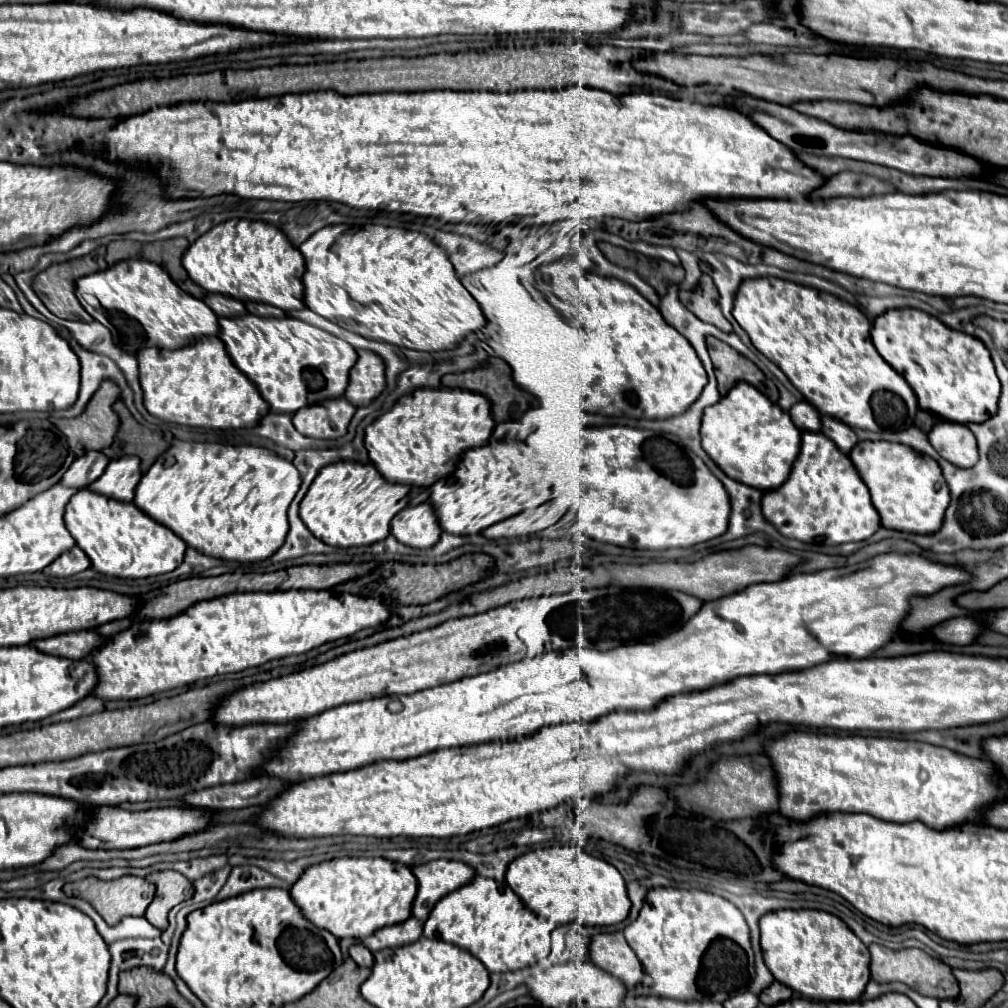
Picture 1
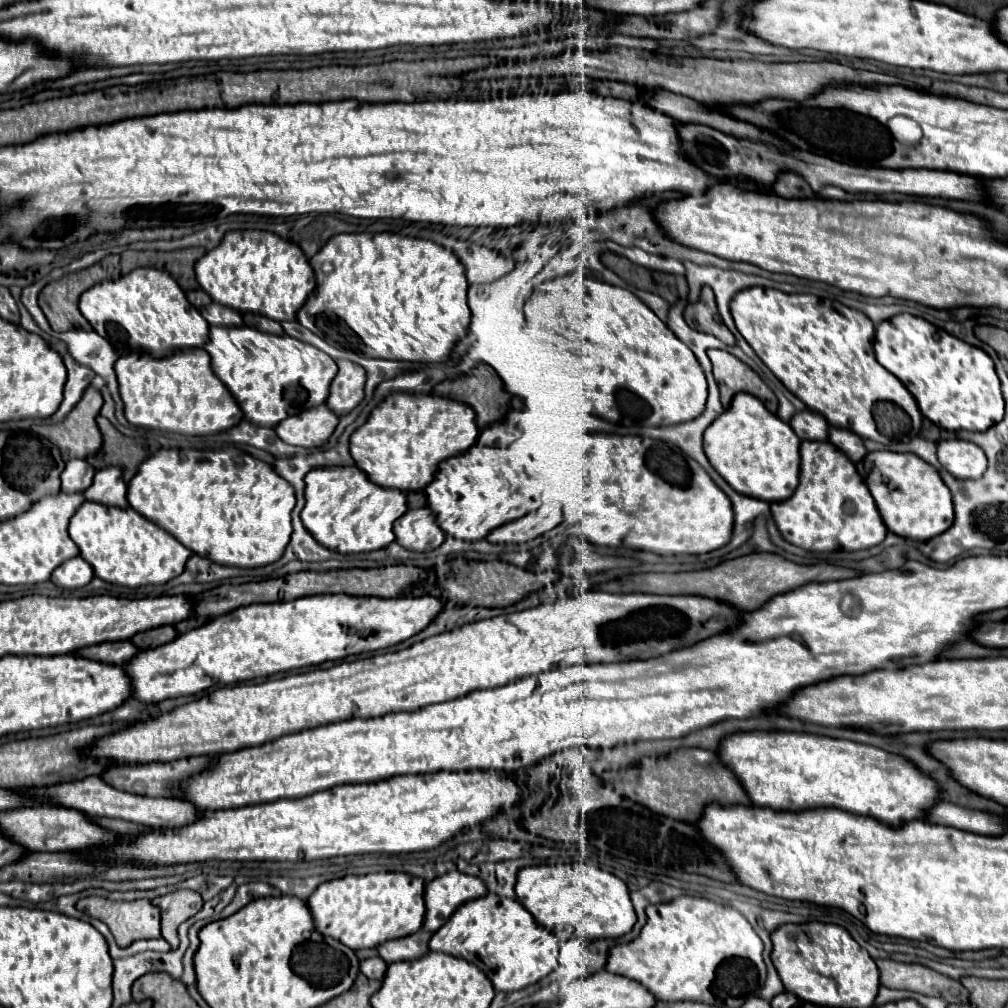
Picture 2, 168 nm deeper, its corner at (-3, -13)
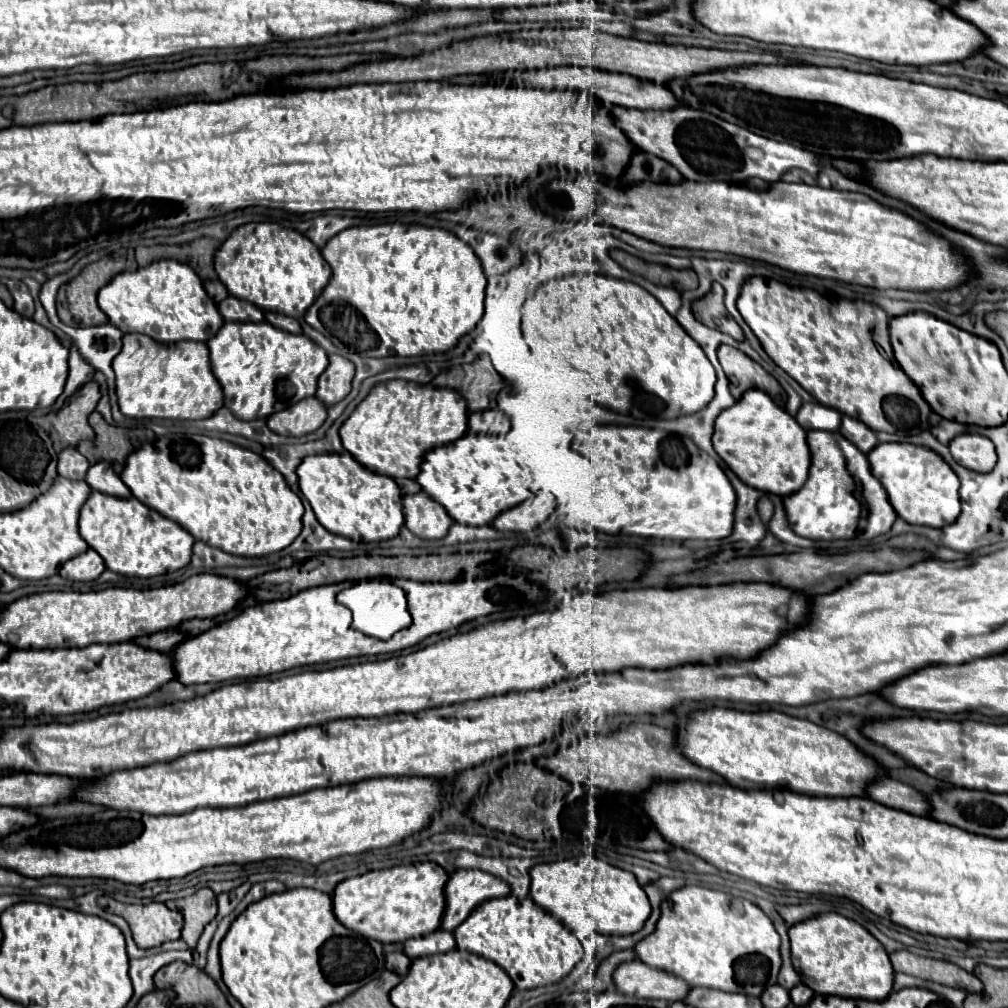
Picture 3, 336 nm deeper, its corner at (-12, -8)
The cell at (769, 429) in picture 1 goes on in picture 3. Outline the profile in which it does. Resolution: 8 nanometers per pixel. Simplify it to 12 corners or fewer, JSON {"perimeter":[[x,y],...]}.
{"perimeter":[[760,389],[718,415],[718,457],[784,497],[808,479],[806,431]]}

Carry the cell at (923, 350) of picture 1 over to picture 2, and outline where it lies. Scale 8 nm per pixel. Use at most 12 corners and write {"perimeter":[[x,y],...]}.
{"perimeter":[[911,314],[877,360],[945,430],[1003,418],[993,360]]}

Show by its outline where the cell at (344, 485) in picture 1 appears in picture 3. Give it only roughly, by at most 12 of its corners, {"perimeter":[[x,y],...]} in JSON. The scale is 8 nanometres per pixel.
{"perimeter":[[350,453],[310,455],[300,489],[320,525],[356,543],[404,525],[392,477]]}

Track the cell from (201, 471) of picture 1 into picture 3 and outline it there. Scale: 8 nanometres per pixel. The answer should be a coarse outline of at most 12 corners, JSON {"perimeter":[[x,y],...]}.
{"perimeter":[[206,435],[128,457],[136,499],[196,541],[266,557],[302,501],[262,455]]}

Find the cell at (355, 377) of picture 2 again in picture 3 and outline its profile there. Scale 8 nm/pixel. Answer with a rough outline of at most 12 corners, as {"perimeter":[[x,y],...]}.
{"perimeter":[[342,355],[318,381],[316,397],[328,407],[352,391],[356,367]]}

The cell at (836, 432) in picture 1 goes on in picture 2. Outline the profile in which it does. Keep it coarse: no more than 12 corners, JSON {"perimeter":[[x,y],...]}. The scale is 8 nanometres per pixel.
{"perimeter":[[831,428],[833,442],[853,462],[867,454],[863,438],[843,428]]}

